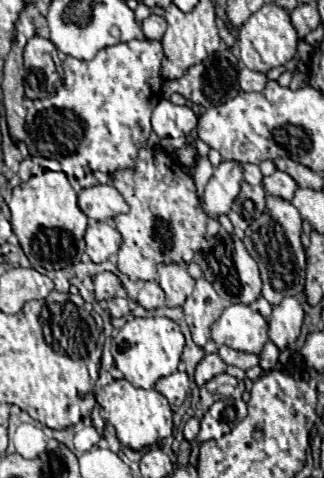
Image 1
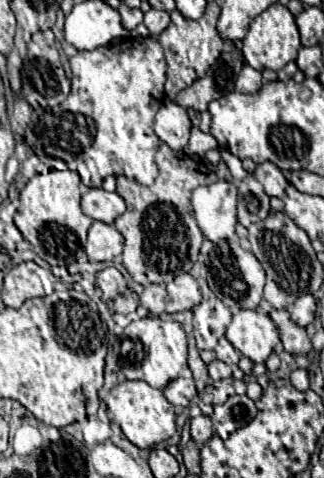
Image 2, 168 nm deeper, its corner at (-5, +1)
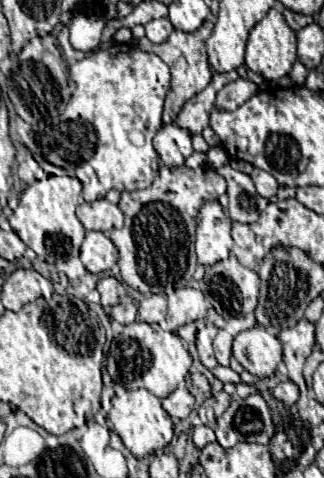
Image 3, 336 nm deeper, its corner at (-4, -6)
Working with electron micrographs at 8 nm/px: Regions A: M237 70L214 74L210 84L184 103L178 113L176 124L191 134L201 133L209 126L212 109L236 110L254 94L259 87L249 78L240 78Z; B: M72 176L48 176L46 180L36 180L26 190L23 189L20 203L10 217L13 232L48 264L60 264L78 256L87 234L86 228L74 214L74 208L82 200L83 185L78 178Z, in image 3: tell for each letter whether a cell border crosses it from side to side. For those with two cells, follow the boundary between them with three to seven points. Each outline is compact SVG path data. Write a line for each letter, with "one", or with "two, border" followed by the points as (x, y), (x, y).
A: two, border (238, 78), (229, 81), (217, 92), (214, 103), (215, 107)
B: one

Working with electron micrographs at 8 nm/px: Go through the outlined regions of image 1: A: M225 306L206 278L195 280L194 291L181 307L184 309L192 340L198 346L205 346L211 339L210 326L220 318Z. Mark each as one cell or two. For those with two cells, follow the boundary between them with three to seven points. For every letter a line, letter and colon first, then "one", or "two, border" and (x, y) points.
A: one

